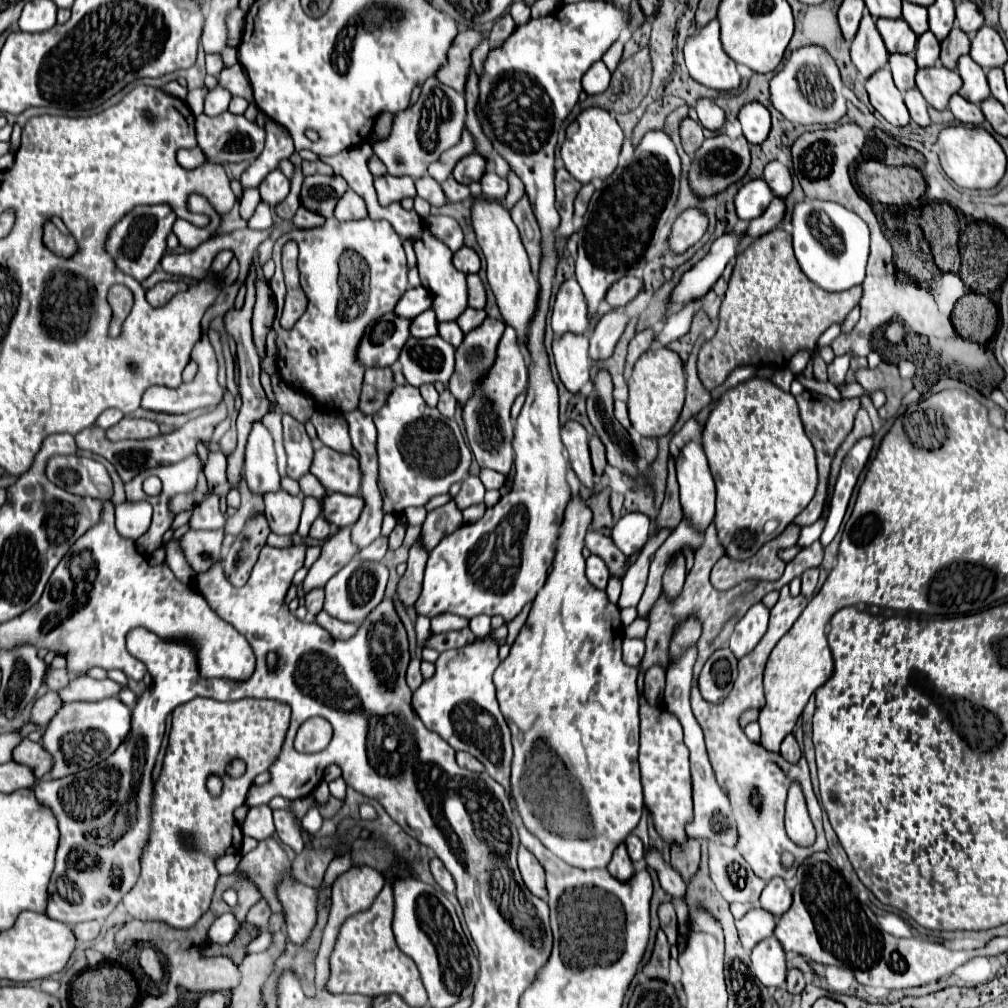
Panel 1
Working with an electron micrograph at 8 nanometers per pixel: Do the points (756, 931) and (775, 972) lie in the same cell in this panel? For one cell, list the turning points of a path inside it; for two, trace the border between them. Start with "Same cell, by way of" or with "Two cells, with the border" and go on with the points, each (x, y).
Two cells, with the border (750, 955), (751, 951), (760, 942), (762, 942), (762, 940), (766, 940), (766, 938), (771, 938), (774, 935)

